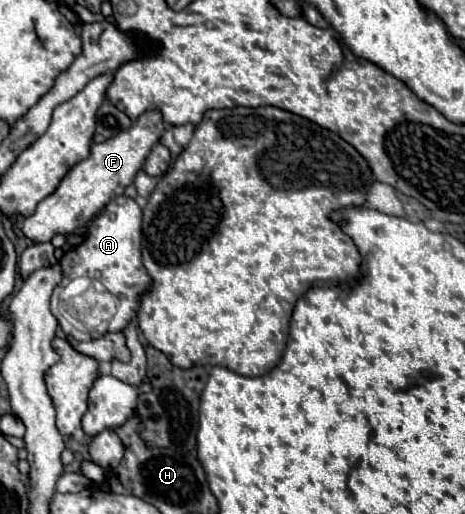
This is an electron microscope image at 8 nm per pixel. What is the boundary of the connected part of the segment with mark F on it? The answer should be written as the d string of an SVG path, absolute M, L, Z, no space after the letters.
M160 110L144 112L130 128L124 132L92 144L90 156L68 170L54 194L44 198L36 212L22 222L24 236L34 242L48 242L54 234L74 234L76 228L84 228L112 198L124 194L124 188L134 182L136 172L144 166L144 160L152 146L160 140L164 132L164 120Z

